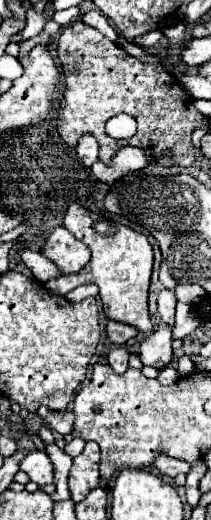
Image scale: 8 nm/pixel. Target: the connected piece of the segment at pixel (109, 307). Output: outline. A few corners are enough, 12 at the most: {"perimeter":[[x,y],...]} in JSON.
{"perimeter":[[77,203],[63,227],[91,247],[79,273],[49,281],[65,295],[95,283],[109,319],[151,333],[147,237]]}

